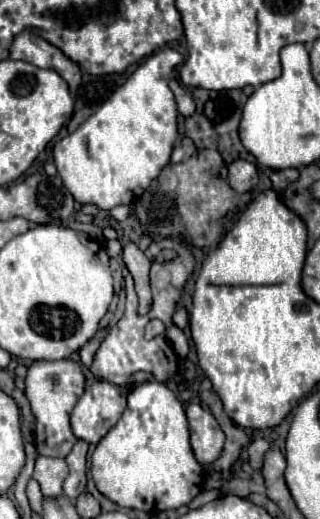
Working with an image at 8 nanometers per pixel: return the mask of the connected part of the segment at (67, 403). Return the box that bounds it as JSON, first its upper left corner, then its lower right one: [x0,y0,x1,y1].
[24,360,86,458]

